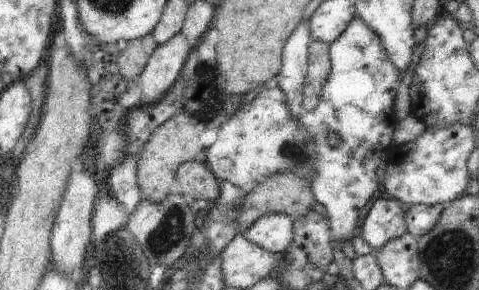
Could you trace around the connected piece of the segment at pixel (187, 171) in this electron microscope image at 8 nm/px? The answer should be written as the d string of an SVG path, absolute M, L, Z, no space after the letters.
M196 161L183 163L176 170L176 181L181 194L189 194L194 200L204 199L214 202L219 198L220 180L206 164Z

